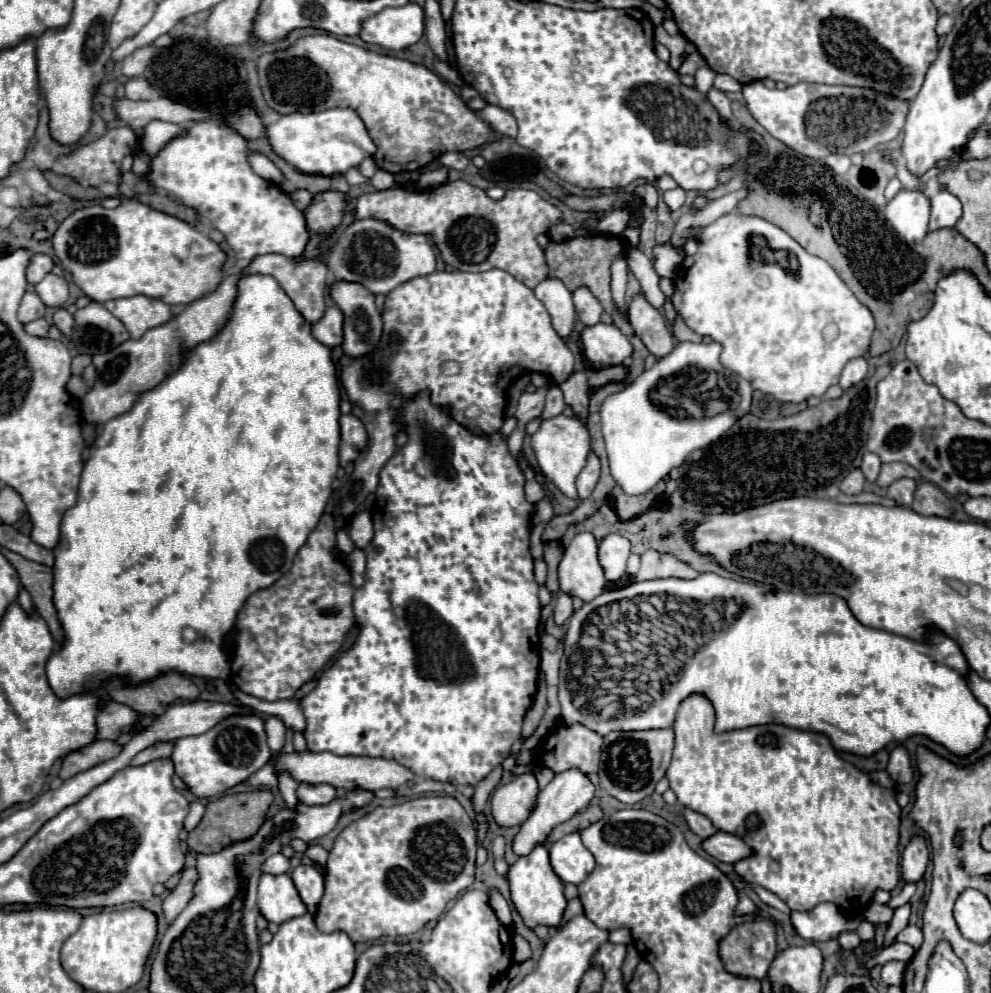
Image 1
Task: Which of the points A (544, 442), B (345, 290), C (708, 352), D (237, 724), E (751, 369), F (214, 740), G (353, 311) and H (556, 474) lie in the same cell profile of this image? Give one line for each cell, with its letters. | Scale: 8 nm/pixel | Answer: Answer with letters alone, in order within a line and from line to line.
A H
B G
C
D F
E

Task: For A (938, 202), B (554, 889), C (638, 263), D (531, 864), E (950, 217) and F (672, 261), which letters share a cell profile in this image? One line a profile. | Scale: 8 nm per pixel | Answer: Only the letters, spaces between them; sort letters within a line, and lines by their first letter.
A E
B D
C
F

